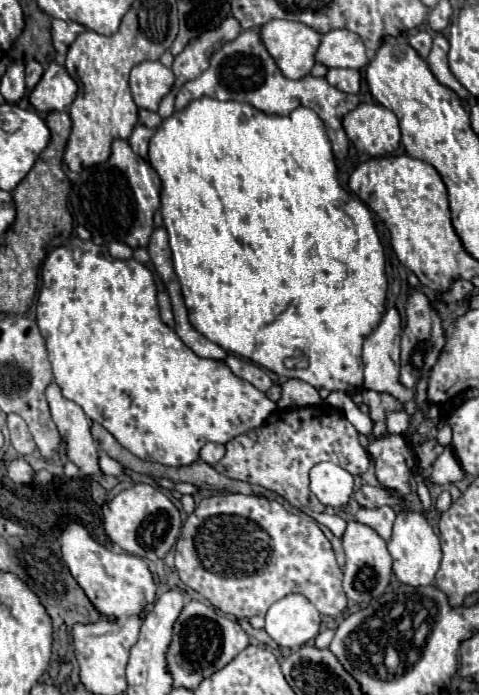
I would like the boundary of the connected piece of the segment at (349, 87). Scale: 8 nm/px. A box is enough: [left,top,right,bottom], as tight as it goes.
[327,68,361,94]

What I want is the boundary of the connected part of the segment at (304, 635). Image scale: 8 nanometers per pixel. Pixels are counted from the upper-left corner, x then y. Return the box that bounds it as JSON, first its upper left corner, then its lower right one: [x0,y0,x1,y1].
[265,594,321,650]

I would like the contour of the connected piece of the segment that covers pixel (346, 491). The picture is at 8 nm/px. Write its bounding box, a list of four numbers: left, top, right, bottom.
[311,462,353,506]

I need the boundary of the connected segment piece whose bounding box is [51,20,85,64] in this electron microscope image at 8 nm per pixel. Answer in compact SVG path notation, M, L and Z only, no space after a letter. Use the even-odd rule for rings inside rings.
M53 20L53 28L51 28L51 34L53 34L53 46L57 50L57 62L63 64L65 60L65 54L71 46L71 42L83 32L85 28L77 22L71 22L71 20Z

